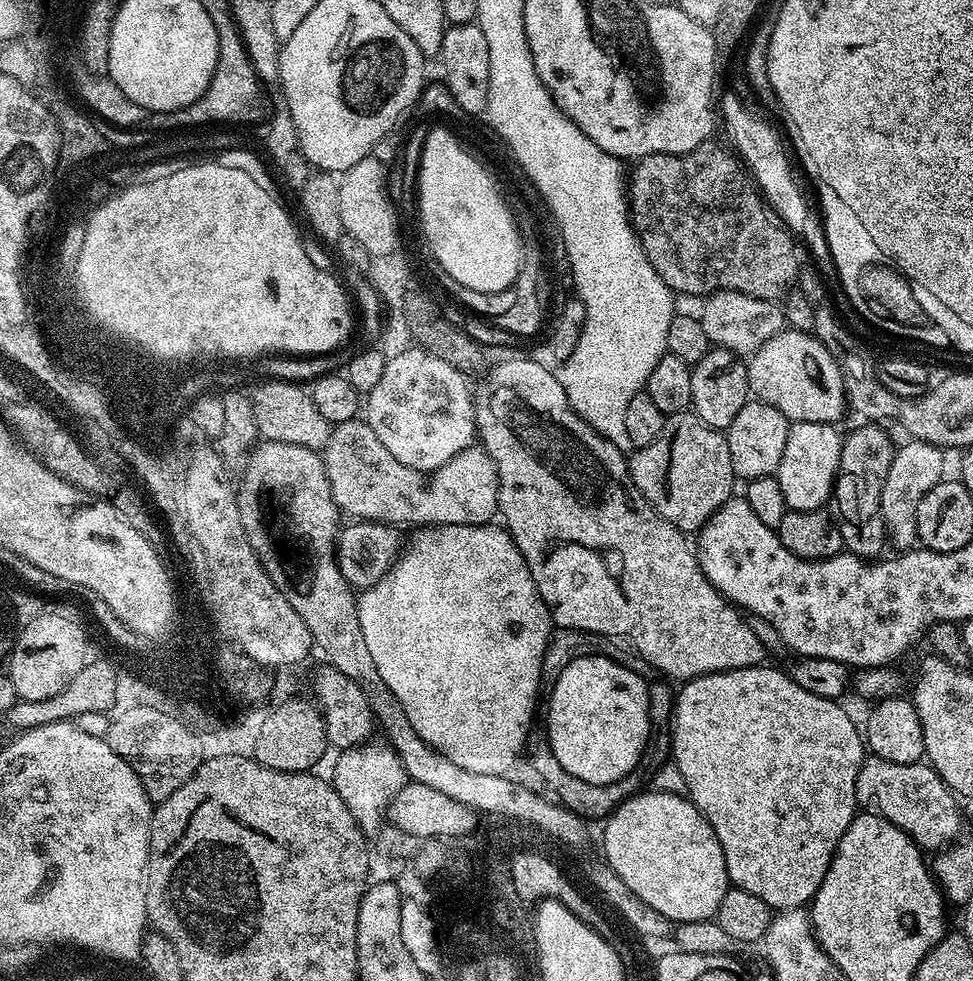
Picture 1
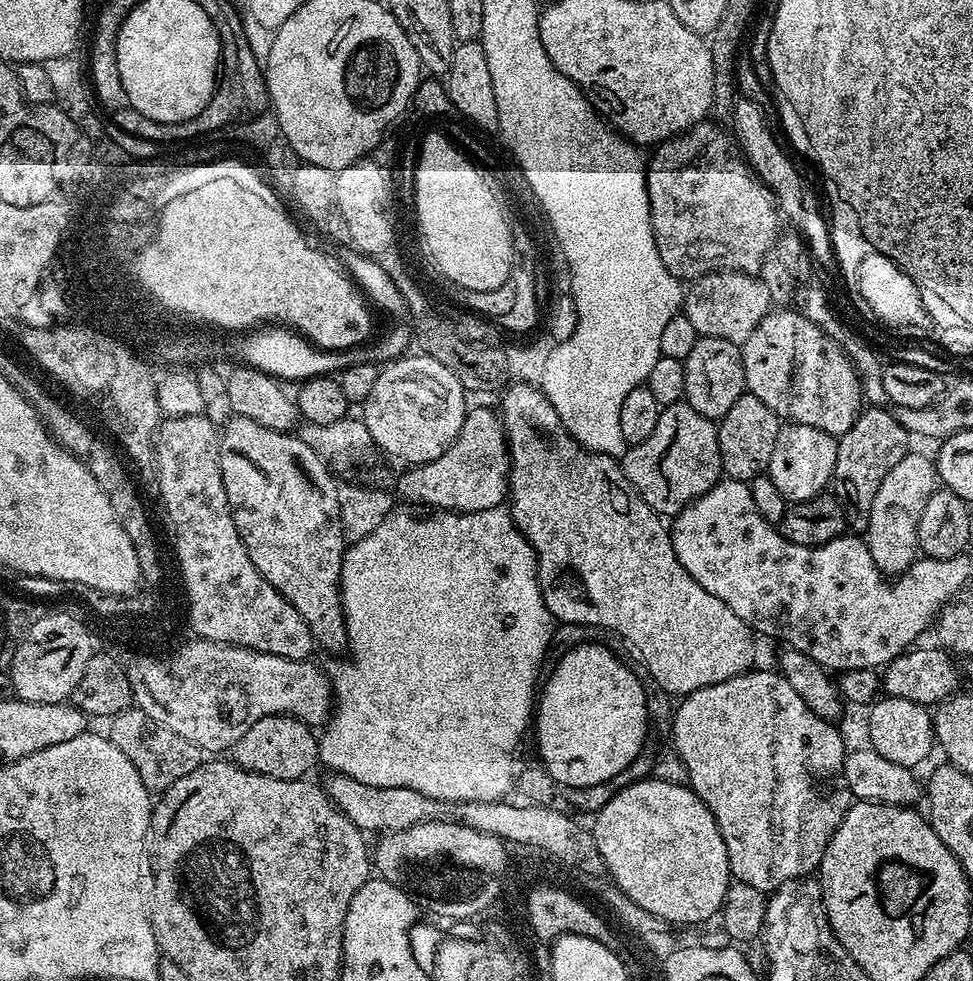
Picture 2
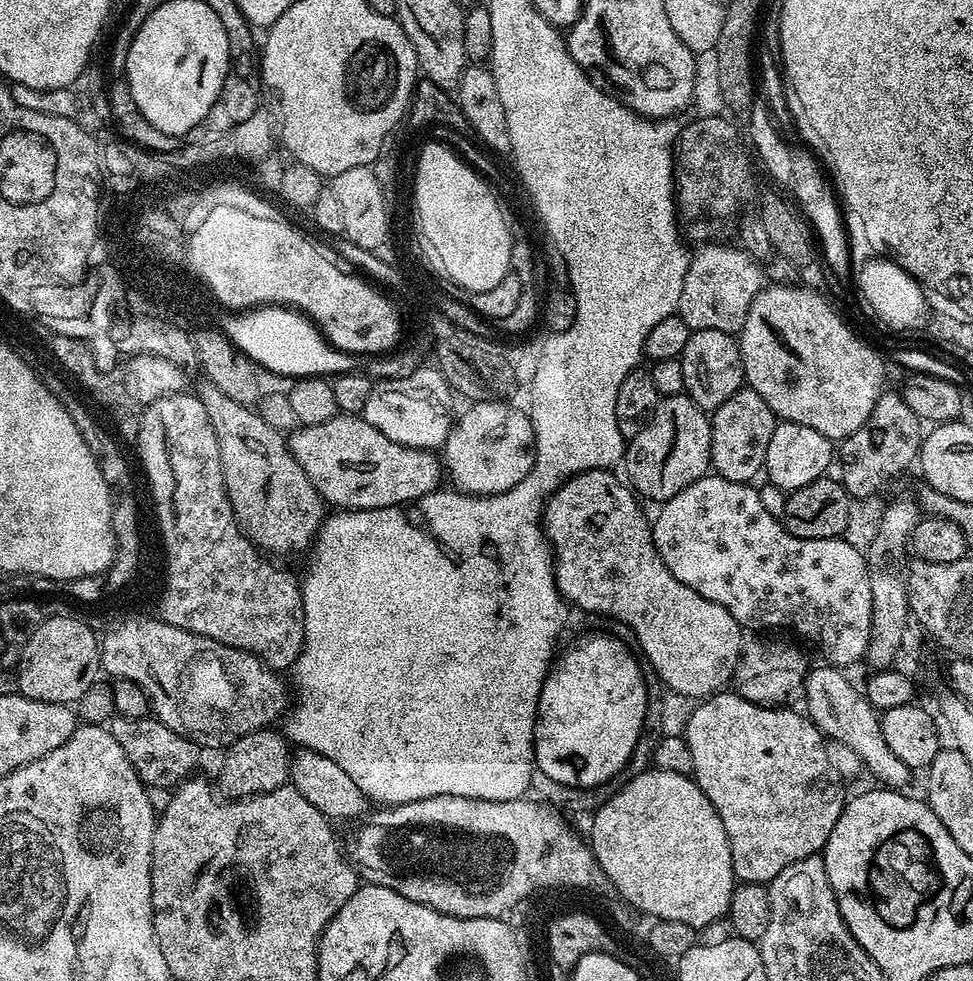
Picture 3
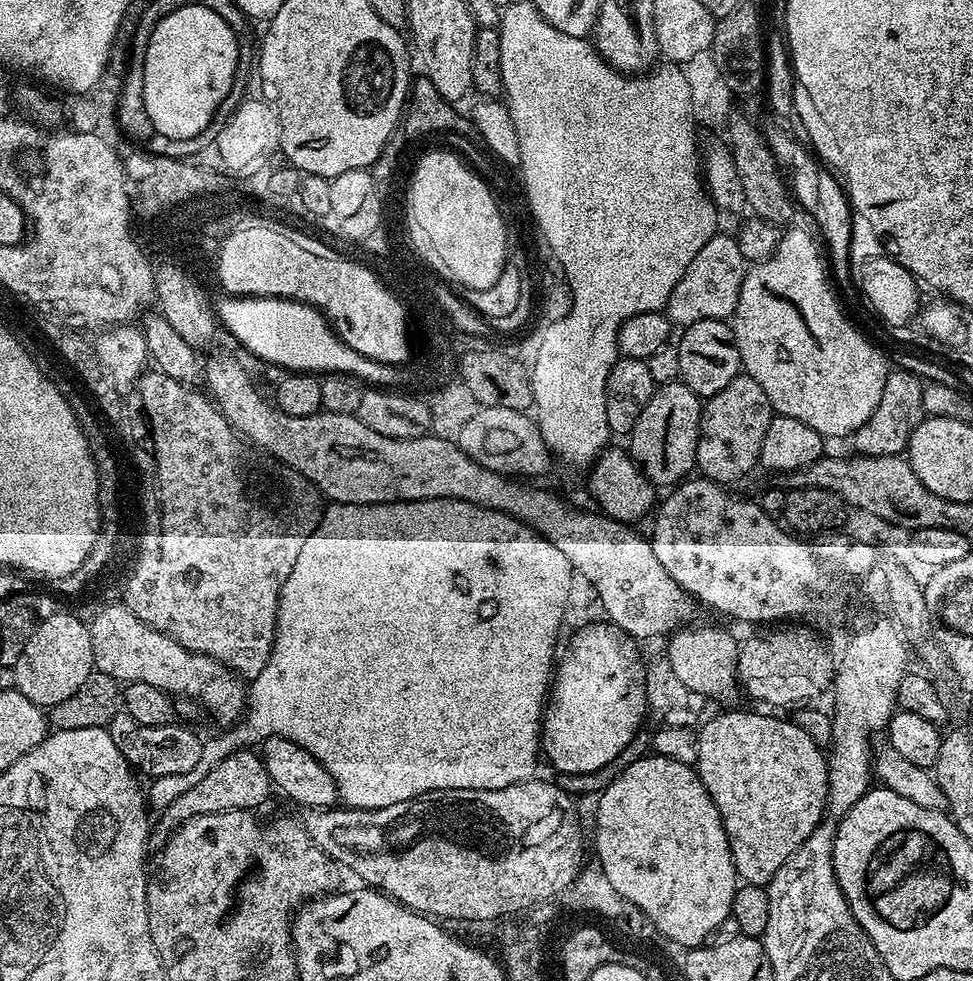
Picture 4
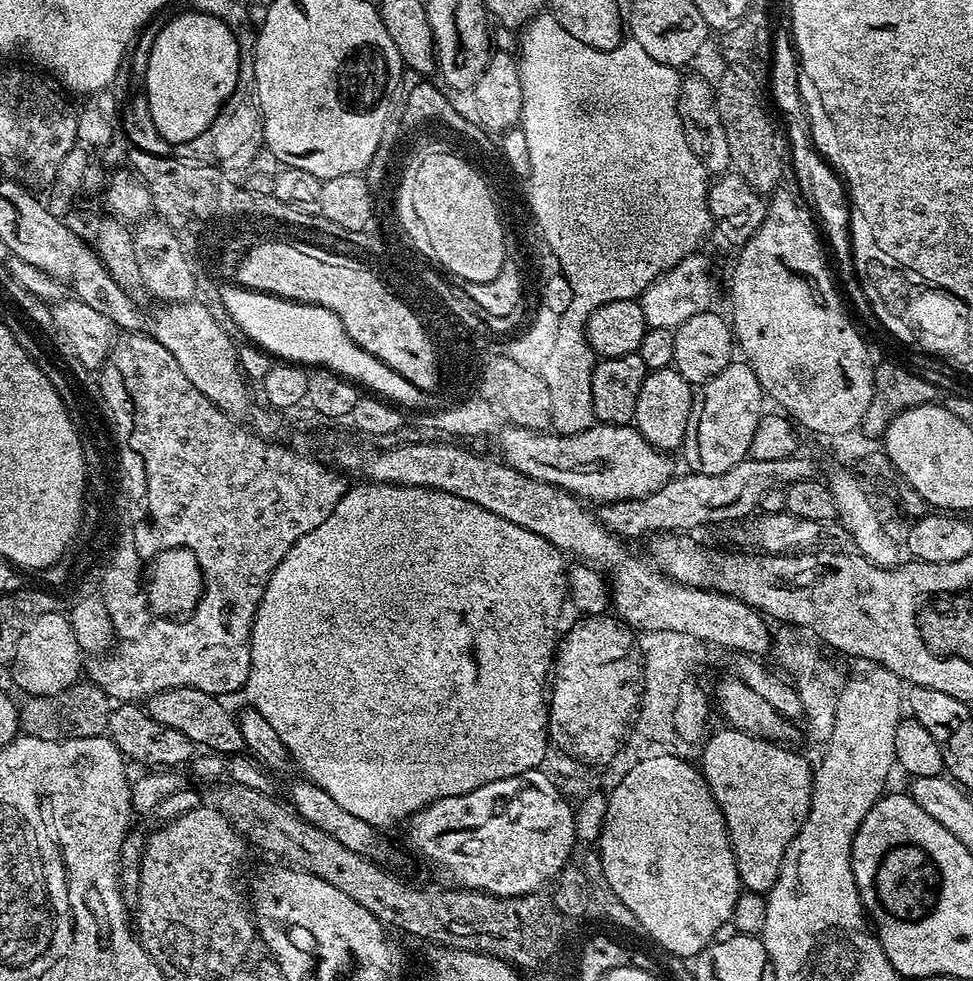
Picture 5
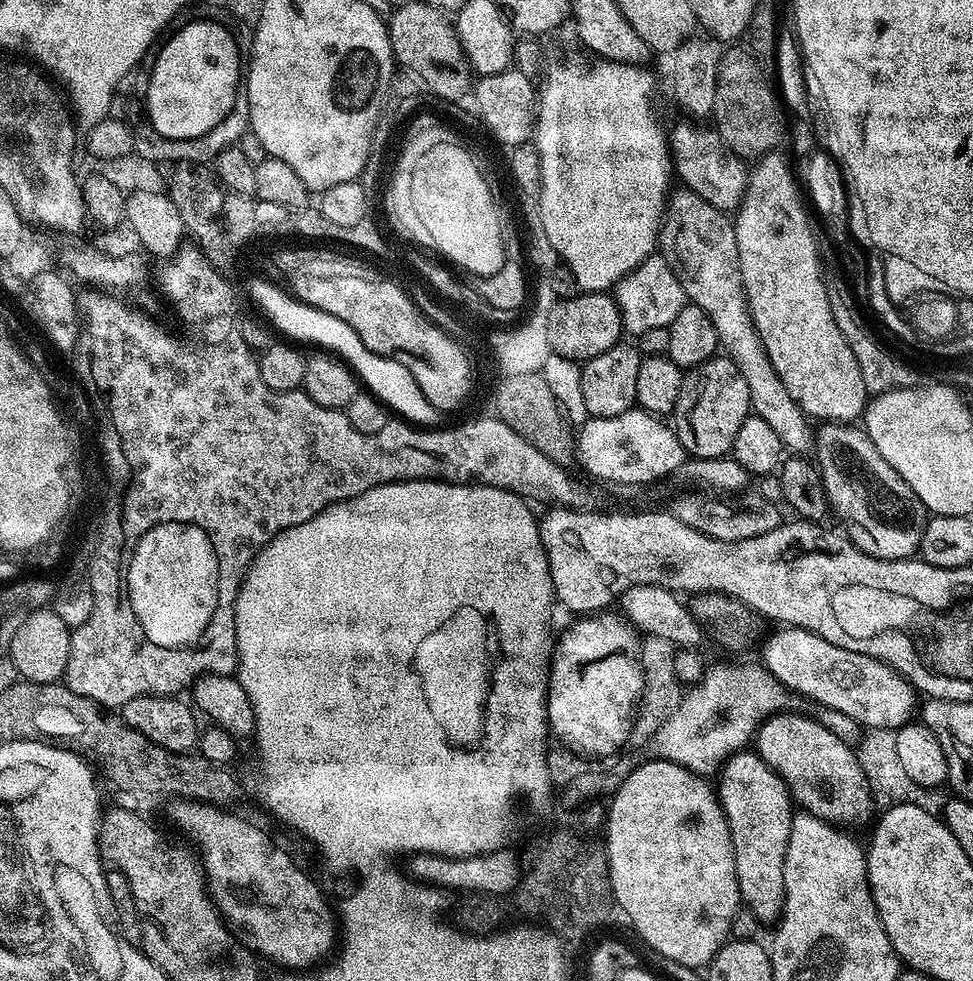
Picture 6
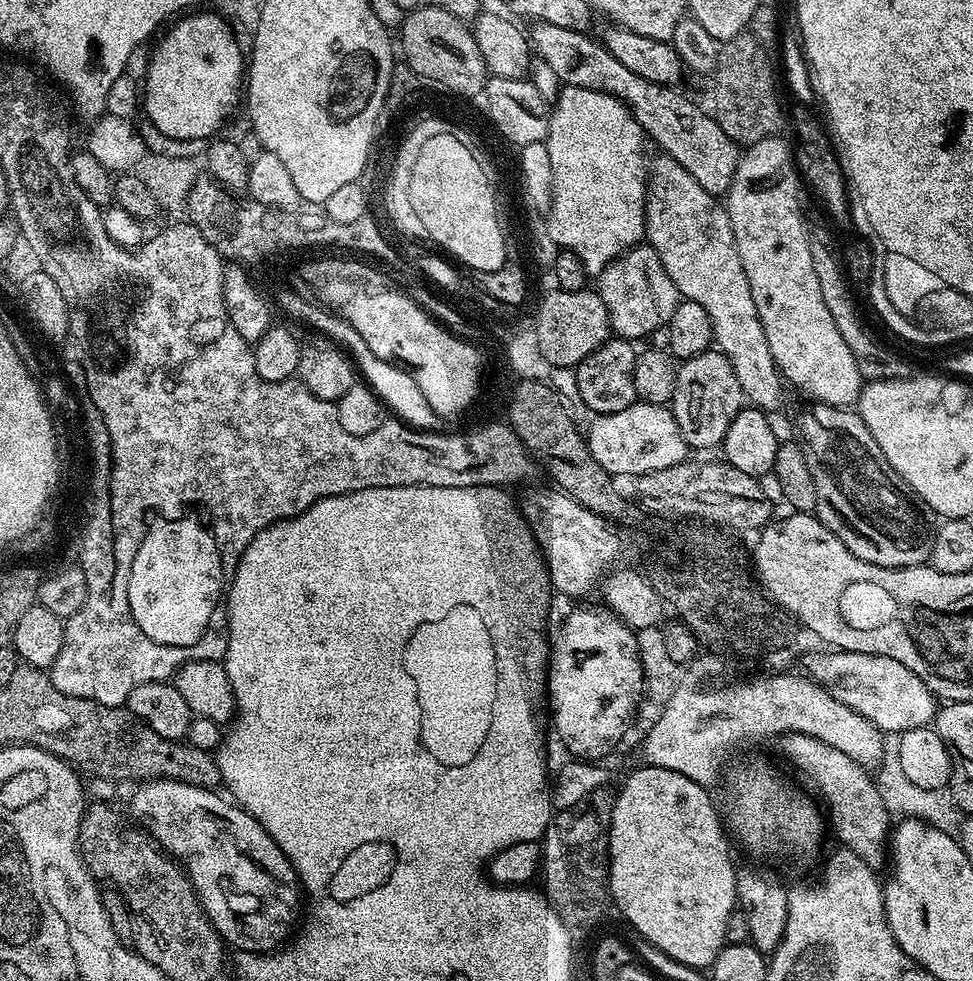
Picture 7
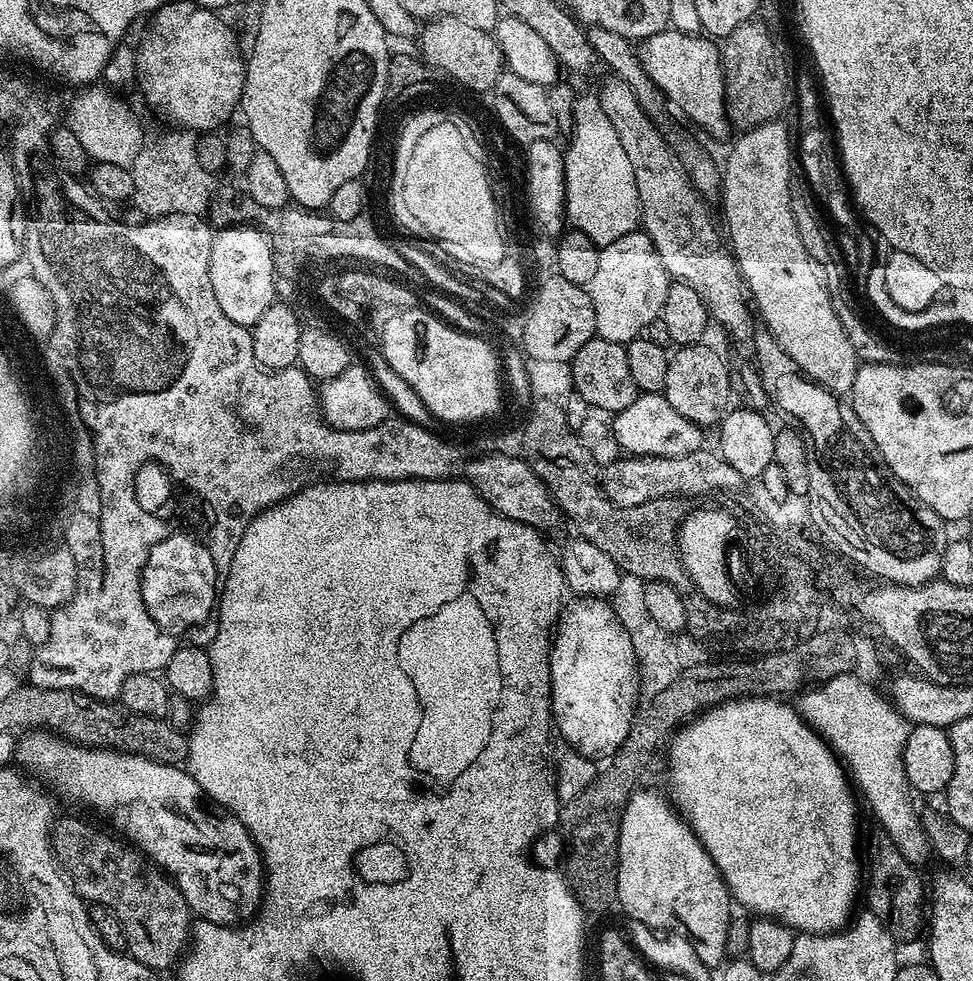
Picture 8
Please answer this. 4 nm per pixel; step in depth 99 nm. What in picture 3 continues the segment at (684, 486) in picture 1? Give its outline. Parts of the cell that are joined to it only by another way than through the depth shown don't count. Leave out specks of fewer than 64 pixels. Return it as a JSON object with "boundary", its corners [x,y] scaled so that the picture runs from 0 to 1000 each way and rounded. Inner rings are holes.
{"boundary":[[[706,402],[698,404],[684,404],[677,410],[664,434],[656,438],[656,442],[644,450],[639,477],[645,480],[643,489],[652,498],[655,507],[663,511],[674,510],[681,512],[693,508],[698,501],[704,499],[711,491],[717,491],[717,487],[729,484],[732,476],[732,464],[730,463],[730,442],[732,441],[732,429],[729,421],[718,416]]]}

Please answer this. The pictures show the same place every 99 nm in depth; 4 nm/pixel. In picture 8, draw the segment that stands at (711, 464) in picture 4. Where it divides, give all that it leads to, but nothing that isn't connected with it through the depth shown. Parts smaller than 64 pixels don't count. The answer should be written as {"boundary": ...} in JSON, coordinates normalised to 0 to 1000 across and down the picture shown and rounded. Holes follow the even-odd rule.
{"boundary":[[[727,350],[705,351],[696,354],[687,364],[684,389],[682,390],[681,404],[689,410],[701,426],[710,432],[720,434],[739,433],[745,420],[749,419],[754,400],[754,383],[750,378],[750,371],[743,367],[732,355],[727,355]]]}

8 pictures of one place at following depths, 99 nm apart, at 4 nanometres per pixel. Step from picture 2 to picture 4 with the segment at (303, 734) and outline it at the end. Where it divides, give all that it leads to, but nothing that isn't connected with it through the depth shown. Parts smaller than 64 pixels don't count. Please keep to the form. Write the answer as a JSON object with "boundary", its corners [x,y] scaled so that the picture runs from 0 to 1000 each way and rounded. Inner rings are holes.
{"boundary":[[[252,765],[236,769],[216,787],[212,793],[189,806],[179,818],[168,824],[163,829],[164,837],[159,837],[154,848],[154,856],[157,861],[164,862],[172,857],[181,845],[191,838],[198,836],[200,832],[212,830],[224,830],[225,828],[254,828],[263,826],[266,820],[275,815],[275,810],[281,810],[280,794],[273,787],[270,774],[262,766]]]}

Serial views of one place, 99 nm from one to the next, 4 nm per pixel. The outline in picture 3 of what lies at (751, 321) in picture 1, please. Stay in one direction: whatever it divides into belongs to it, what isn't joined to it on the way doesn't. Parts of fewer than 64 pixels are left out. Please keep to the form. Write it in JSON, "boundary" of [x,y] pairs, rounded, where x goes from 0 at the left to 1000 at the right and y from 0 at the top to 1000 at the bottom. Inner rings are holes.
{"boundary":[[[729,247],[716,252],[707,266],[705,287],[701,287],[698,322],[712,336],[742,336],[760,339],[767,328],[771,308],[783,293],[783,273],[771,258],[748,247]]]}

